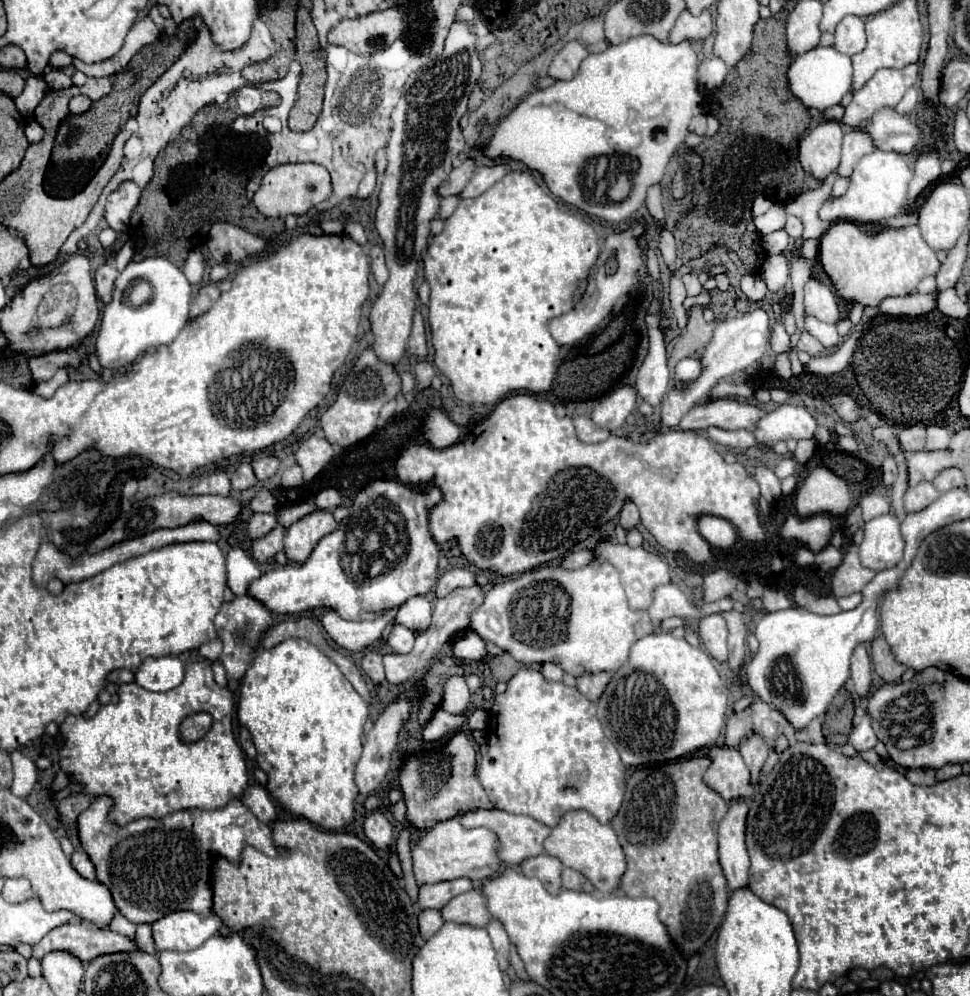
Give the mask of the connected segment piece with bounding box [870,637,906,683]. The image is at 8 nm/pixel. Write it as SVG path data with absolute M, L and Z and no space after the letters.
M876 637L872 641L872 651L870 651L872 663L874 663L874 671L878 673L878 677L882 677L886 683L898 683L902 673L906 671L904 665L896 663L892 653L890 653L890 645L886 643L884 637Z

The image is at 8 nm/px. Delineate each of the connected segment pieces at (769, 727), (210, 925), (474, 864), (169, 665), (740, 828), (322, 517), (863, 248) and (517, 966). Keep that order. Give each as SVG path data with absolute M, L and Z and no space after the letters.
M754 701L752 707L744 709L742 713L734 713L730 715L728 723L726 723L726 739L724 745L726 747L736 747L742 739L742 735L748 735L750 731L762 735L762 739L774 747L774 741L790 731L790 723L786 723L784 715L778 715L778 711L774 711L774 707L762 703L762 701Z
M174 911L174 913L164 915L162 919L158 919L152 925L152 937L154 937L158 951L166 951L166 949L170 949L170 951L192 951L192 949L200 947L206 939L216 935L220 925L222 923L216 915L204 917L204 915L198 915L194 911Z
M448 819L438 823L434 829L424 831L418 843L412 847L412 861L414 861L414 875L418 885L424 883L438 883L438 881L452 881L460 877L468 877L472 881L488 881L500 871L500 857L498 857L498 837L488 827L462 827L460 819Z
M178 657L146 659L136 671L136 683L148 691L170 691L184 679L184 663Z
M734 799L728 813L720 821L718 845L720 845L720 865L726 875L730 891L748 887L748 853L744 845L748 805L744 799Z
M314 511L290 525L284 537L284 553L292 563L304 563L316 543L338 527L330 511Z
M850 221L834 223L820 237L818 261L830 277L838 297L844 301L854 301L862 307L880 307L886 297L914 293L920 279L934 275L940 267L936 251L926 245L916 225L866 235Z
M514 945L510 947L510 961L512 961L512 967L514 967L516 975L518 975L520 979L528 979L528 973L524 971L524 965L522 965L522 959L520 959L520 955L516 953L516 947L514 947Z

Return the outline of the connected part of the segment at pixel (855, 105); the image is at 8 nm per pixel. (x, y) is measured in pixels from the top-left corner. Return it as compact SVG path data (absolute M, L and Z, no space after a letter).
M908 65L902 69L880 69L860 91L854 91L854 99L846 107L840 123L856 127L860 121L872 117L874 111L888 105L898 105L906 89L918 83L918 77L918 65Z

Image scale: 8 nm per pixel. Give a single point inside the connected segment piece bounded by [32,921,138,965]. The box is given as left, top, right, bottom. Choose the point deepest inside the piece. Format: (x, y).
(80, 939)

